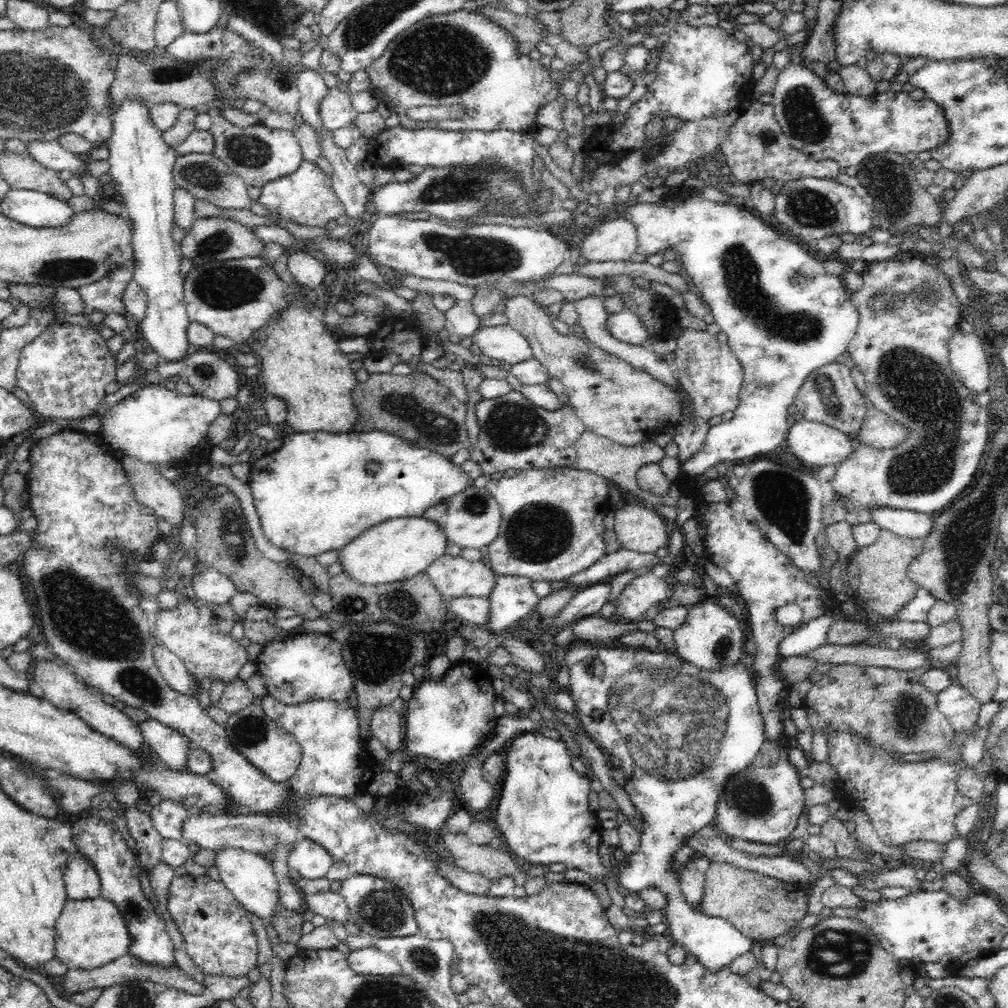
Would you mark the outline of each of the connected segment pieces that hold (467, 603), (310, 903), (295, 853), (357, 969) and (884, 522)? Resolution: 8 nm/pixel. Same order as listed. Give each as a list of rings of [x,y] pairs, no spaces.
[[[459,596],[449,599],[447,609],[464,624],[473,627],[484,626],[490,614],[489,598],[475,596]]]
[[[339,892],[308,894],[303,897],[305,908],[310,915],[320,914],[326,921],[346,924],[350,920],[349,908]]]
[[[301,839],[290,851],[288,867],[310,880],[325,876],[333,864],[332,856],[312,840]]]
[[[374,946],[351,950],[347,962],[354,973],[389,975],[403,972],[394,958]]]
[[[880,507],[870,509],[871,521],[880,529],[892,531],[904,538],[924,539],[929,535],[933,527],[933,515],[900,510],[897,508]]]

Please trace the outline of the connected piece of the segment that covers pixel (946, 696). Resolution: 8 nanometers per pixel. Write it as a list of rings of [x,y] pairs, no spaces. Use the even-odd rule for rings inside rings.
[[[954,683],[937,695],[940,712],[950,721],[956,732],[975,731],[982,704],[968,689]]]

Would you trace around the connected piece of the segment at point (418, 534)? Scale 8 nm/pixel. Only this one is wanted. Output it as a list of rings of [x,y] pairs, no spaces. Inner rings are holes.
[[[426,517],[390,519],[362,532],[337,551],[337,560],[352,580],[379,585],[411,579],[426,572],[446,552],[447,535],[440,531],[439,522]]]

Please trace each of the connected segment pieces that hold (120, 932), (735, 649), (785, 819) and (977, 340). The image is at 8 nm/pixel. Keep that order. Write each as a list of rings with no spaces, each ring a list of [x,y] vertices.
[[[100,896],[65,902],[53,925],[56,957],[68,969],[93,970],[129,954],[129,930],[120,910]]]
[[[710,600],[696,601],[687,607],[685,619],[673,632],[673,639],[676,642],[675,652],[688,664],[714,671],[735,663],[743,656],[745,648],[742,648],[741,622],[738,622],[734,615],[730,616],[726,607]]]
[[[766,740],[748,768],[734,773],[717,798],[714,826],[726,837],[759,844],[781,844],[792,835],[801,818],[805,790],[798,768],[789,760],[784,745]]]
[[[956,328],[948,340],[948,351],[951,370],[971,392],[978,395],[989,390],[990,366],[982,338]]]

